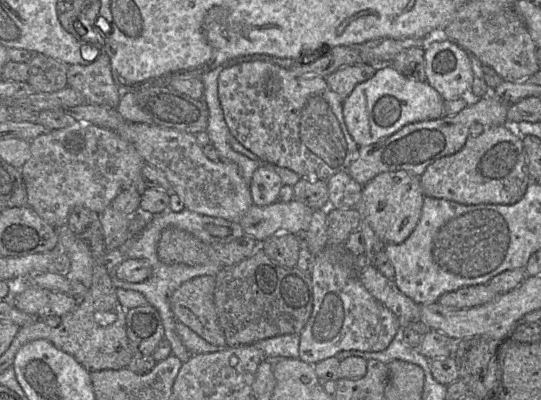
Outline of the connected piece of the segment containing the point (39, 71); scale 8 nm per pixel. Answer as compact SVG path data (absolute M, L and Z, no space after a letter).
M34 54L29 65L30 84L37 92L52 93L68 86L66 65L52 57Z

